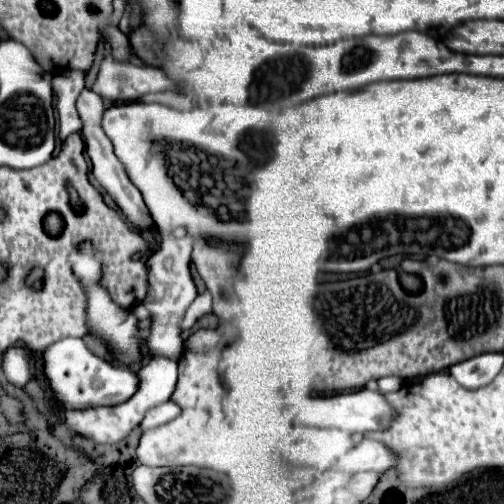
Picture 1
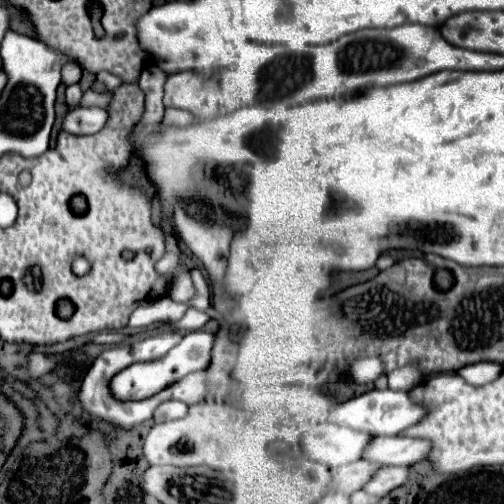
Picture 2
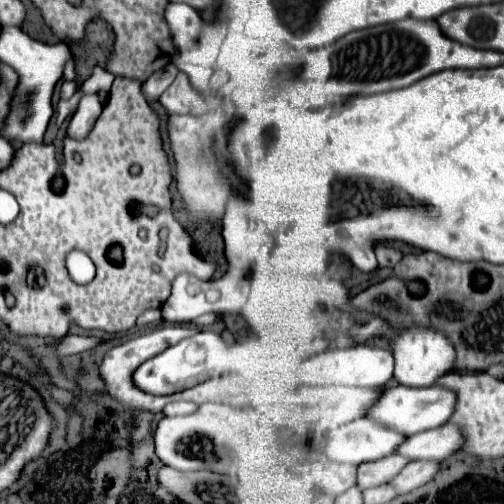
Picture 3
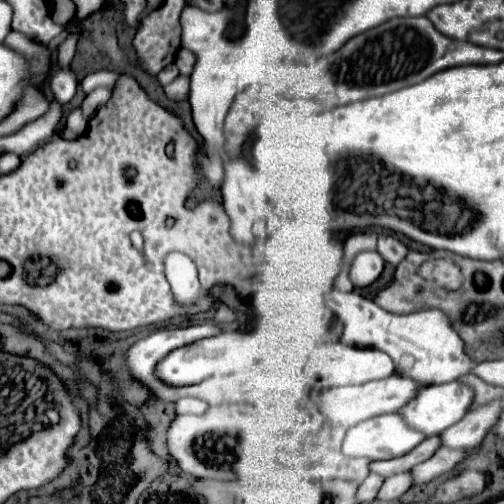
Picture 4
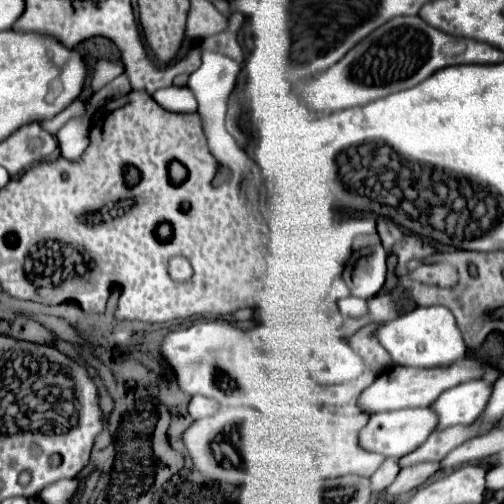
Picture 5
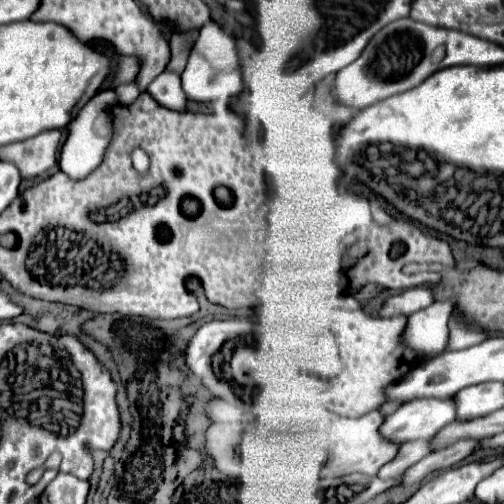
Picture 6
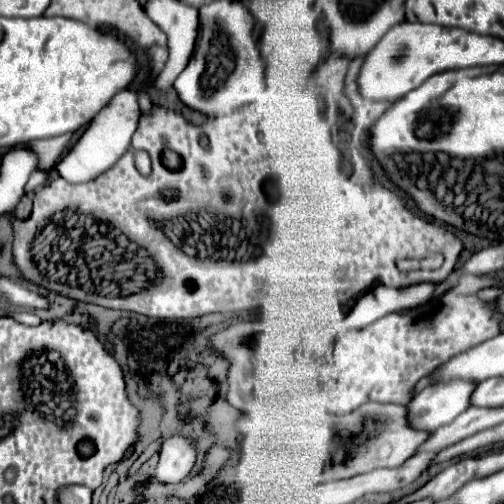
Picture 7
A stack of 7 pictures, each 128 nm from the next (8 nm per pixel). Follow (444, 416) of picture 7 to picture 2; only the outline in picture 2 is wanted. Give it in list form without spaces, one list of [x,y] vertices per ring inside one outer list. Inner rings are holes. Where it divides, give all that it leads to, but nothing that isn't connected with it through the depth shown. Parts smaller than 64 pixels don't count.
[[[320,424],[302,434],[300,442],[308,458],[324,458],[316,462],[336,468],[360,460],[364,448],[372,442],[372,434],[338,424]]]

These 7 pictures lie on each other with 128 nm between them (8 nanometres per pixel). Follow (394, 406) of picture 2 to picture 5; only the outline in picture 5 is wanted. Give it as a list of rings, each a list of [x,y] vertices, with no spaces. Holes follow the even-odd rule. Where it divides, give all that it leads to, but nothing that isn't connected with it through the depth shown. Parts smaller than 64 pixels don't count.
[[[470,380],[458,388],[444,392],[432,408],[440,416],[438,428],[450,428],[456,424],[472,424],[484,412],[492,394],[492,384],[484,380]]]

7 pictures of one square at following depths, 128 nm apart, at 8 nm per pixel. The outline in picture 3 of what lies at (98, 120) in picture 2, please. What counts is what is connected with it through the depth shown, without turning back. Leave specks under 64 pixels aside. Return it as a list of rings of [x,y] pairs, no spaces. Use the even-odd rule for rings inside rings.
[[[84,94],[80,98],[80,104],[78,104],[78,110],[74,114],[72,124],[68,126],[68,136],[76,138],[76,140],[82,140],[82,136],[92,130],[98,116],[100,116],[98,94]]]

